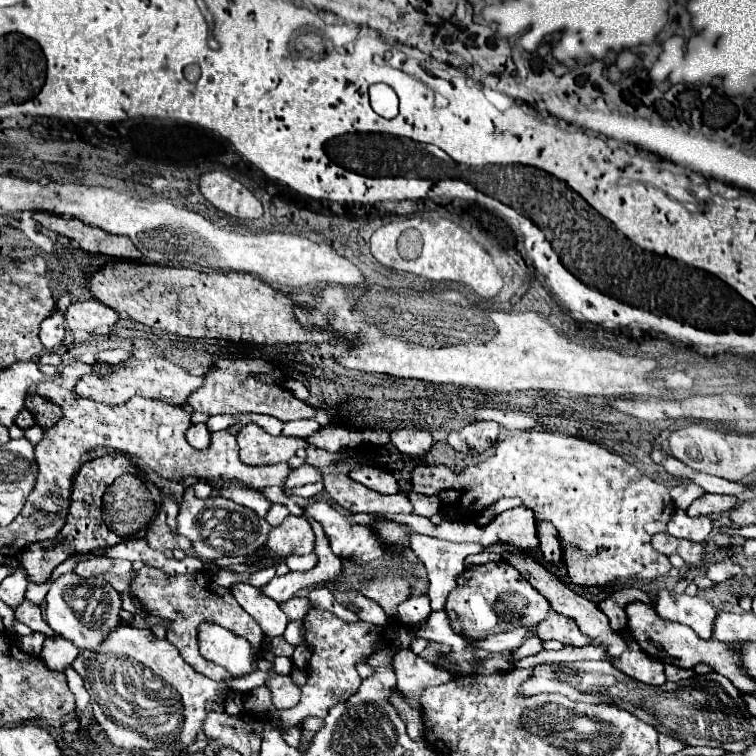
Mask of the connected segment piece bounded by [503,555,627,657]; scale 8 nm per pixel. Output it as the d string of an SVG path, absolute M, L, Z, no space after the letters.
M503 555L507 559L509 565L513 565L535 589L539 589L539 593L553 605L553 609L557 613L563 613L563 615L569 615L573 617L577 623L579 623L579 629L585 633L585 635L591 635L591 639L595 639L595 643L605 643L607 645L607 657L615 657L615 655L621 655L623 649L627 649L627 641L619 637L619 633L613 633L609 629L609 623L607 623L607 617L597 609L595 603L583 599L581 595L573 593L565 583L561 583L557 577L553 577L543 565L539 565L537 561L533 561L531 557L523 557L523 555Z

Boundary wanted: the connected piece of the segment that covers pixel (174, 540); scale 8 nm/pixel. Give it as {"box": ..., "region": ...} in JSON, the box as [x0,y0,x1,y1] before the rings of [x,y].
{"box":[145,523,191,553],"region":[[[153,523],[147,533],[145,539],[149,541],[151,549],[157,551],[167,551],[167,549],[183,549],[187,553],[191,553],[191,543],[189,539],[185,539],[183,535],[173,535],[171,527],[167,523]]]}

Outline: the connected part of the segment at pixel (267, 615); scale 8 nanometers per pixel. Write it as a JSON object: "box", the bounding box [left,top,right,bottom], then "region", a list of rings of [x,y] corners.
{"box":[231,583,289,637],"region":[[[233,583],[231,593],[241,603],[241,607],[261,625],[267,637],[283,635],[289,623],[289,617],[279,609],[277,601],[273,601],[271,597],[265,597],[259,589],[255,589],[249,583]]]}

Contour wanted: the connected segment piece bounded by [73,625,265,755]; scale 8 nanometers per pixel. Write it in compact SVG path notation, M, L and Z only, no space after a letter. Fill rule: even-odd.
M121 625L111 631L107 643L99 649L107 663L103 665L73 665L89 683L91 707L97 723L107 733L109 741L121 749L165 749L181 755L203 733L205 703L227 691L249 691L263 685L265 673L257 671L247 677L213 681L199 675L179 655L177 647L167 639L157 639L151 629L135 629Z

